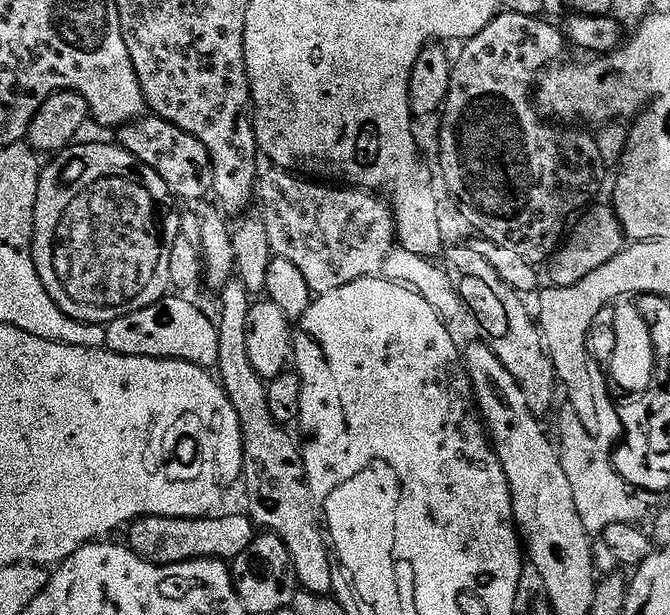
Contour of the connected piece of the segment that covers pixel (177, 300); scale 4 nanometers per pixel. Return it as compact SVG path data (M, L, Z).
M168 294L165 300L147 306L123 316L107 325L104 336L107 351L117 352L119 356L155 356L162 360L185 360L187 364L197 364L205 370L215 369L218 358L218 338L220 329L203 313L201 305L191 300L183 300L181 296Z

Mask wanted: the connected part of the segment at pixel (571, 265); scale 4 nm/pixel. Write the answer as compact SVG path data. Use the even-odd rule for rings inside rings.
M599 204L589 207L571 225L566 239L551 257L546 270L548 270L549 278L552 279L549 281L555 287L569 288L578 282L582 282L582 278L586 278L590 274L594 274L594 270L612 263L613 258L619 252L624 251L626 247L624 227L620 225L620 220L616 217L615 207L608 205L607 208L606 205Z

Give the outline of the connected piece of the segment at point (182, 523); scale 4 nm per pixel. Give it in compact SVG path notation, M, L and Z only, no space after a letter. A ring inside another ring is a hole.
M148 516L133 521L129 527L130 539L128 539L129 546L144 552L146 556L154 558L154 560L180 560L186 556L194 556L199 554L203 559L223 559L235 560L237 557L247 550L252 544L251 537L243 538L242 535L232 532L232 520L228 516L214 518L215 516L199 517L197 519L189 518L166 518L162 516Z

